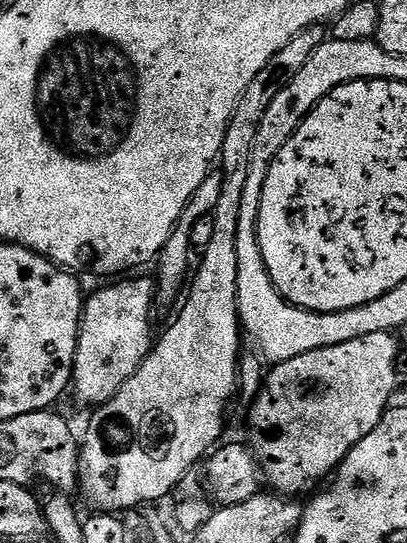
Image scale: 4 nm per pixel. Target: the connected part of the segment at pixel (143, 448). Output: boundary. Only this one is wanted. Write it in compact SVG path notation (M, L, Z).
M314 25L305 31L301 31L301 35L293 35L293 39L289 39L289 43L285 43L285 47L281 47L281 51L277 51L277 55L273 55L273 59L269 59L269 63L265 63L265 67L261 67L261 72L254 77L253 83L249 83L249 88L245 90L245 95L241 95L241 99L237 103L233 119L225 131L225 143L219 152L219 161L221 162L224 182L221 188L221 196L218 197L217 207L210 214L210 217L213 219L213 236L209 247L201 250L203 262L200 263L199 270L194 270L193 279L195 275L195 282L192 280L189 285L191 294L188 295L187 302L183 305L183 310L176 315L175 322L164 331L163 338L160 341L158 338L152 344L150 353L140 363L139 369L135 374L122 385L117 391L117 395L113 395L113 399L109 399L109 403L98 406L92 412L95 414L91 417L91 426L88 427L87 434L84 437L82 434L79 447L79 483L77 489L78 492L83 492L83 497L92 505L92 510L112 515L123 515L129 509L137 509L150 506L152 503L159 503L155 501L169 496L186 479L187 472L199 460L202 462L224 440L223 420L227 417L227 404L234 399L235 393L237 397L237 390L240 388L239 366L241 364L241 352L239 353L239 337L241 338L241 326L239 323L239 304L237 303L237 227L241 223L241 199L245 195L245 183L249 180L249 163L253 163L253 143L257 143L257 131L261 127L261 119L265 119L265 111L269 111L269 103L273 103L273 99L277 99L277 95L281 95L281 91L285 91L285 87L289 87L289 83L293 83L293 79L300 73L301 67L305 67L305 63L309 63L309 59L313 56L313 51L317 51L317 47L321 47L324 40L325 29L323 25Z

